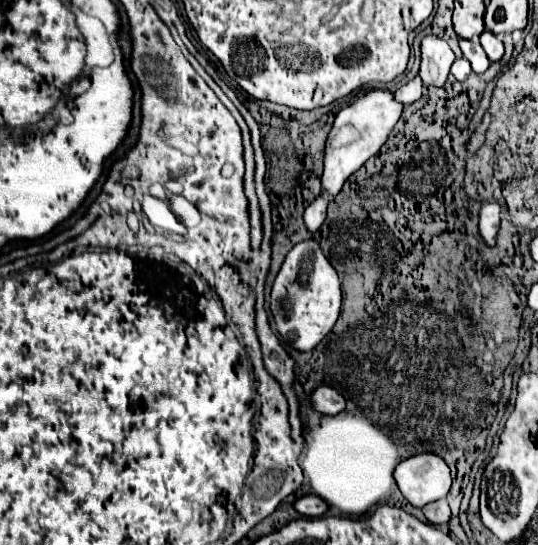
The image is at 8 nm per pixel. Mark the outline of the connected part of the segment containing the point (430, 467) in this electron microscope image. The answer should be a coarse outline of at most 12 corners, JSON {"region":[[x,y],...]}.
{"region":[[422,452],[396,466],[394,480],[414,508],[444,498],[448,464]]}

